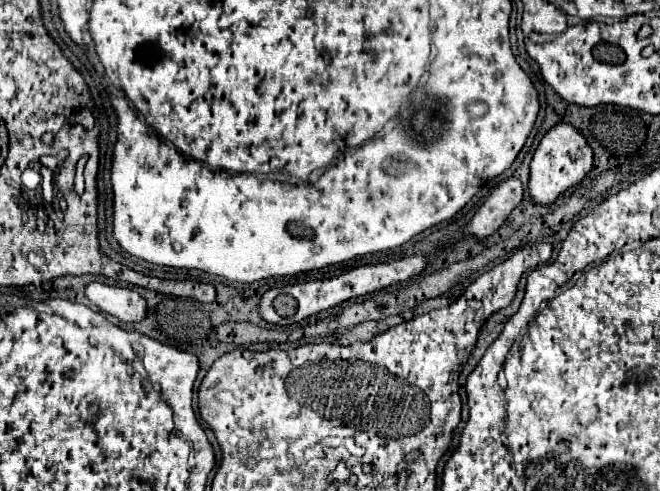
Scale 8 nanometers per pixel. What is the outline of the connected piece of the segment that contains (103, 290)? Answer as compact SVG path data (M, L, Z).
M91 282L85 294L103 312L117 316L123 322L141 322L147 316L147 300L139 296L137 290L107 286L103 282Z

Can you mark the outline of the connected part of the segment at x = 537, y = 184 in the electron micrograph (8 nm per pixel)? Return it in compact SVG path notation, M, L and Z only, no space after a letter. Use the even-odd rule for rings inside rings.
M557 124L553 126L545 138L541 140L539 148L531 160L531 180L529 192L537 204L549 206L553 204L567 188L581 182L593 166L593 152L585 140L585 136L571 124Z

